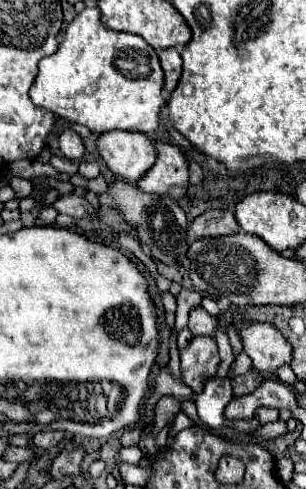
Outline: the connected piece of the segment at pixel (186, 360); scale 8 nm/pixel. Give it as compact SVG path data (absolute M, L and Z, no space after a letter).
M196 336L184 350L180 350L182 378L190 388L204 388L202 372L216 372L218 366L220 356L214 338Z

